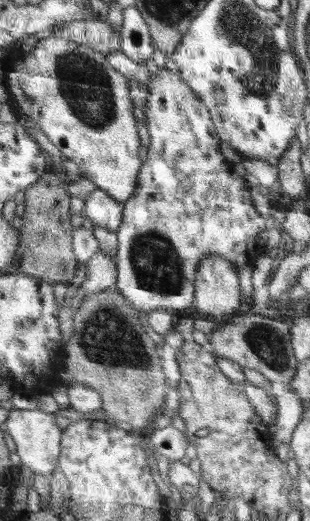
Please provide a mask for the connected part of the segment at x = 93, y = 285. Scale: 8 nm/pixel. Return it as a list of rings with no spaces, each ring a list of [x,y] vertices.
[[[103,250],[87,263],[87,269],[87,278],[79,287],[72,301],[73,318],[79,313],[79,309],[83,307],[83,301],[89,297],[89,294],[115,288],[119,282],[116,258],[111,258]]]

